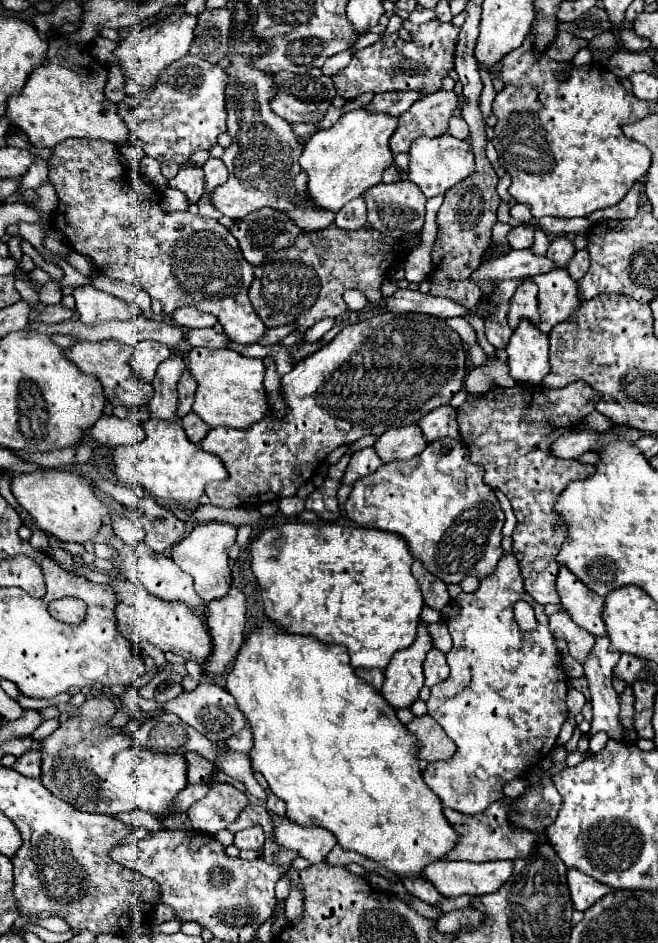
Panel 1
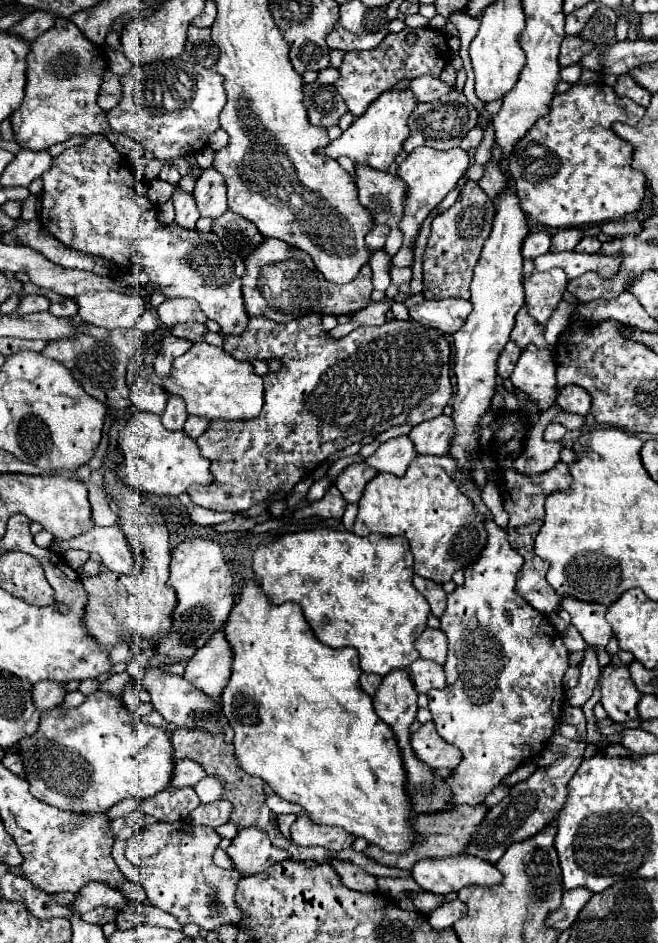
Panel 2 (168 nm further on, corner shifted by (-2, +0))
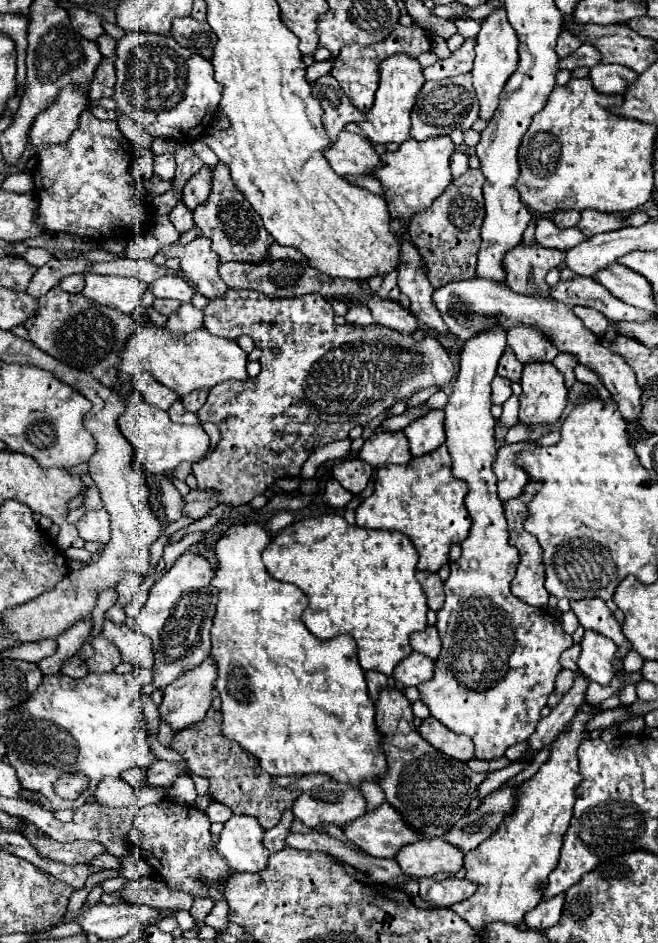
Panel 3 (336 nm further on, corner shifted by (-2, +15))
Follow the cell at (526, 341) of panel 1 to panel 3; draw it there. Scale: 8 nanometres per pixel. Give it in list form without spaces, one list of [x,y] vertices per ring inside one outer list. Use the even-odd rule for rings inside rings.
[[[525,362],[521,388],[519,422],[553,424],[559,420],[567,404],[567,388],[563,374],[551,362]]]

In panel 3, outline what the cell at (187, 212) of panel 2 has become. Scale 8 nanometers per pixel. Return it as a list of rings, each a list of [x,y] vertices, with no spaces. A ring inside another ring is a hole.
[[[183,200],[177,202],[177,206],[171,210],[169,218],[171,218],[171,222],[173,222],[173,226],[177,228],[179,234],[187,232],[187,230],[193,226],[193,210],[189,210],[189,208],[183,204]]]

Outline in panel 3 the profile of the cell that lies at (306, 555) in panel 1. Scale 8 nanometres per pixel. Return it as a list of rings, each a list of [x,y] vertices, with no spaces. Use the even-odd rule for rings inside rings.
[[[337,514],[305,518],[283,528],[271,540],[271,544],[263,550],[263,562],[275,580],[295,584],[307,594],[309,606],[303,612],[303,622],[311,634],[321,640],[329,640],[337,634],[349,634],[355,638],[357,658],[363,670],[377,670],[391,676],[397,662],[413,652],[409,642],[411,632],[427,626],[427,596],[423,586],[415,580],[417,552],[409,536],[401,532],[363,530],[347,524],[347,520]]]

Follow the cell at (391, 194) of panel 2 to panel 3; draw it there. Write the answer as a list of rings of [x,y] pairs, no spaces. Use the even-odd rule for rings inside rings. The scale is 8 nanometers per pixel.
[[[347,130],[339,132],[339,140],[331,144],[325,156],[339,176],[371,176],[375,168],[383,166],[383,160],[375,152],[373,144],[369,144],[367,138]]]

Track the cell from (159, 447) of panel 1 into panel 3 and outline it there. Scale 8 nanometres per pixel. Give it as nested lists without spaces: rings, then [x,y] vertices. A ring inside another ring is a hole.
[[[133,392],[127,398],[125,414],[117,420],[117,424],[121,434],[131,442],[136,460],[151,474],[171,476],[181,462],[201,462],[209,452],[209,436],[201,426],[183,426],[171,422],[165,410],[147,404],[139,392]]]

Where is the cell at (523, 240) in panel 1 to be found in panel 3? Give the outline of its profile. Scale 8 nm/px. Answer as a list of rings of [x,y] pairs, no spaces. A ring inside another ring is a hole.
[[[537,218],[535,242],[539,242],[541,246],[557,248],[557,250],[567,250],[567,248],[573,248],[575,244],[579,244],[583,240],[585,240],[585,236],[583,236],[583,232],[579,232],[579,228],[561,230],[561,228],[557,228],[553,224],[553,220]]]

